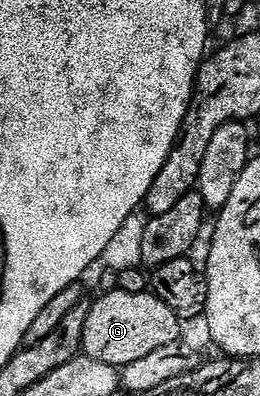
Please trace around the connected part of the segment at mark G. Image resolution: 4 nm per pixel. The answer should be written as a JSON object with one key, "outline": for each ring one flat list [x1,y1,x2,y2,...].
{"outline":[[115,288,113,292,104,292,97,297,98,301,93,301,88,310,88,322,84,322,84,342,82,343,81,355,88,358,96,358,96,362,104,362,108,366,119,370,126,368,128,362,136,362,148,354,154,353,160,346,172,346,183,335,183,321,172,310,172,306,167,306,160,302,160,298,155,296,153,291,148,290,144,294,128,294,124,290]]}

